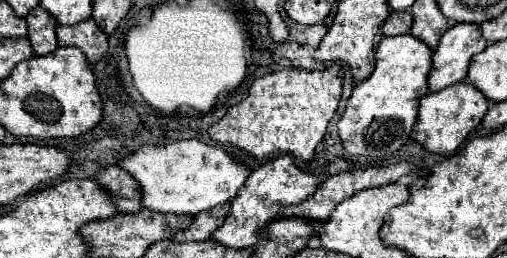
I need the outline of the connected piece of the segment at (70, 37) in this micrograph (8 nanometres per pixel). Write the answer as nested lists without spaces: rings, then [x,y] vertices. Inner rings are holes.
[[[93,19],[75,25],[59,25],[57,41],[59,45],[79,47],[91,65],[97,63],[107,51],[107,35],[97,27],[97,23],[93,23]]]

